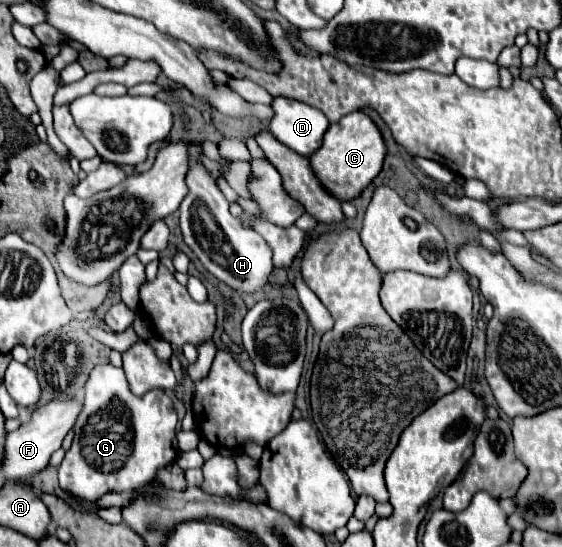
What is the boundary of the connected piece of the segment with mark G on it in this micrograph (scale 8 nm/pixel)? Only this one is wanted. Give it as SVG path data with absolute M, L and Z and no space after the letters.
M113 364L95 366L85 384L85 404L73 428L75 430L73 446L67 450L59 466L59 486L81 500L95 502L107 492L123 492L149 484L161 466L177 458L175 426L177 426L177 412L167 392L155 390L147 392L147 396L137 398L127 388L123 368L115 368Z

